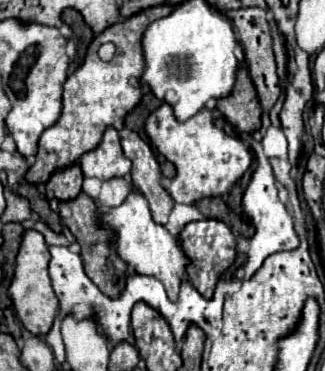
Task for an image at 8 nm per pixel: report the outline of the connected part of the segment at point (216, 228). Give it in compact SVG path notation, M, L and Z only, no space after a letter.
M204 218L204 220L196 220L196 222L188 222L182 232L180 232L180 244L182 250L188 258L188 278L190 282L196 286L196 290L204 296L204 298L212 298L214 294L214 286L218 282L218 278L222 276L222 272L226 272L234 258L236 258L236 236L232 234L232 230L222 222L222 220L214 220L214 218Z

